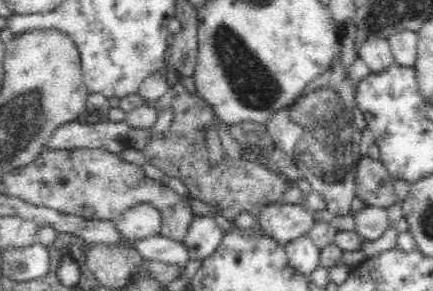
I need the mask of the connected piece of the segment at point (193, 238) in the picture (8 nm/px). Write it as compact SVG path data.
M194 215L187 235L183 239L190 259L205 259L219 247L224 232L220 225L210 215Z

